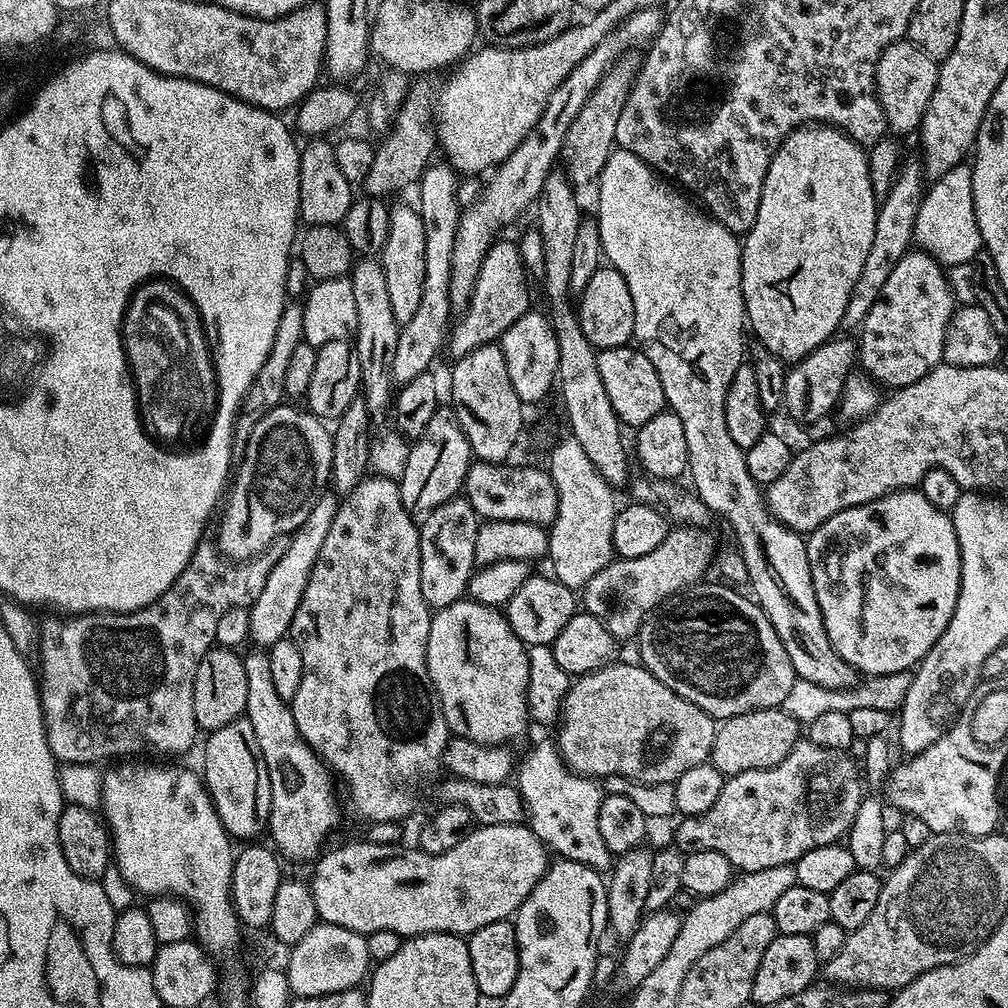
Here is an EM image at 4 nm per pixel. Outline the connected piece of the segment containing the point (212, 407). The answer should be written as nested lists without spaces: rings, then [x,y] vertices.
[[[153,278],[141,283],[124,311],[122,335],[124,356],[128,360],[132,387],[136,389],[144,431],[169,450],[191,449],[209,431],[218,403],[216,365],[212,362],[208,338],[192,299],[183,288],[167,278]]]

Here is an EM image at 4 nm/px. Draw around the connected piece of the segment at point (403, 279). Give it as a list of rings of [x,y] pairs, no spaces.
[[[398,202],[396,205],[393,203],[389,214],[389,234],[384,248],[378,253],[378,259],[386,274],[390,307],[394,310],[394,318],[399,325],[410,322],[410,318],[414,318],[414,313],[418,311],[426,282],[425,250],[424,223],[419,211],[411,203]]]

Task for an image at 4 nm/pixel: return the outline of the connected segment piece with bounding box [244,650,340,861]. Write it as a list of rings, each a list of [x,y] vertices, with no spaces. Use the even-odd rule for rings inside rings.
[[[252,650],[252,653],[247,653],[244,656],[244,665],[244,716],[250,726],[254,726],[254,734],[258,734],[258,746],[262,746],[262,758],[266,758],[266,770],[270,774],[272,809],[266,829],[267,835],[272,835],[271,843],[281,857],[311,861],[321,855],[325,847],[324,839],[340,824],[340,804],[332,793],[333,773],[316,755],[315,750],[301,738],[289,701],[278,698],[267,651]]]

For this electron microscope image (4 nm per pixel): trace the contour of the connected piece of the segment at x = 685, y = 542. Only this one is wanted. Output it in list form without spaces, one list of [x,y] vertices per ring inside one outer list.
[[[676,526],[666,538],[662,538],[662,542],[658,542],[658,546],[654,546],[654,550],[650,550],[650,554],[629,560],[613,559],[584,584],[583,611],[598,618],[598,622],[602,622],[617,641],[624,642],[627,636],[635,637],[648,613],[656,611],[669,596],[675,596],[705,579],[704,571],[711,560],[713,563],[714,552],[712,556],[711,538],[700,531],[704,530],[696,526]]]

